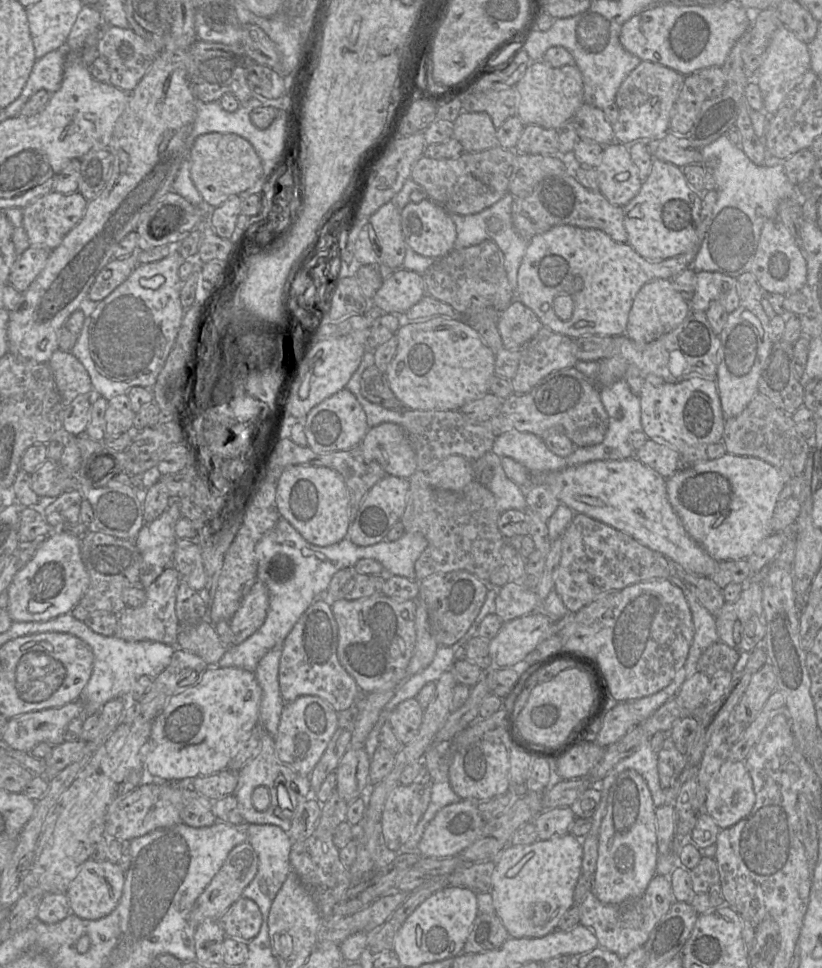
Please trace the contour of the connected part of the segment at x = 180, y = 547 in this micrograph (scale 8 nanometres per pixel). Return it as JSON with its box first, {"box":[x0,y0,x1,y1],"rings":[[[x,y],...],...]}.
{"box":[174,539,206,591],"rings":[[[177,539],[174,552],[174,564],[184,580],[196,591],[203,590],[206,584],[206,573],[202,558],[202,550],[194,539]]]}

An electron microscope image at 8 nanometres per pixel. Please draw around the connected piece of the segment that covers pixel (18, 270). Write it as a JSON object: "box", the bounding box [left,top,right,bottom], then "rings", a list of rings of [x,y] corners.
{"box":[8,247,50,293],"rings":[[[29,247],[14,262],[8,278],[13,288],[23,293],[43,270],[50,251],[46,248]]]}

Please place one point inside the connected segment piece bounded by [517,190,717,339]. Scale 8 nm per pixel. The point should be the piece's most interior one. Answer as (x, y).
(613, 273)

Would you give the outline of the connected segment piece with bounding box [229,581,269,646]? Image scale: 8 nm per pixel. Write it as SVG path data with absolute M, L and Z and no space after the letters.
M257 581L229 620L233 646L241 644L264 623L269 609L267 586Z

